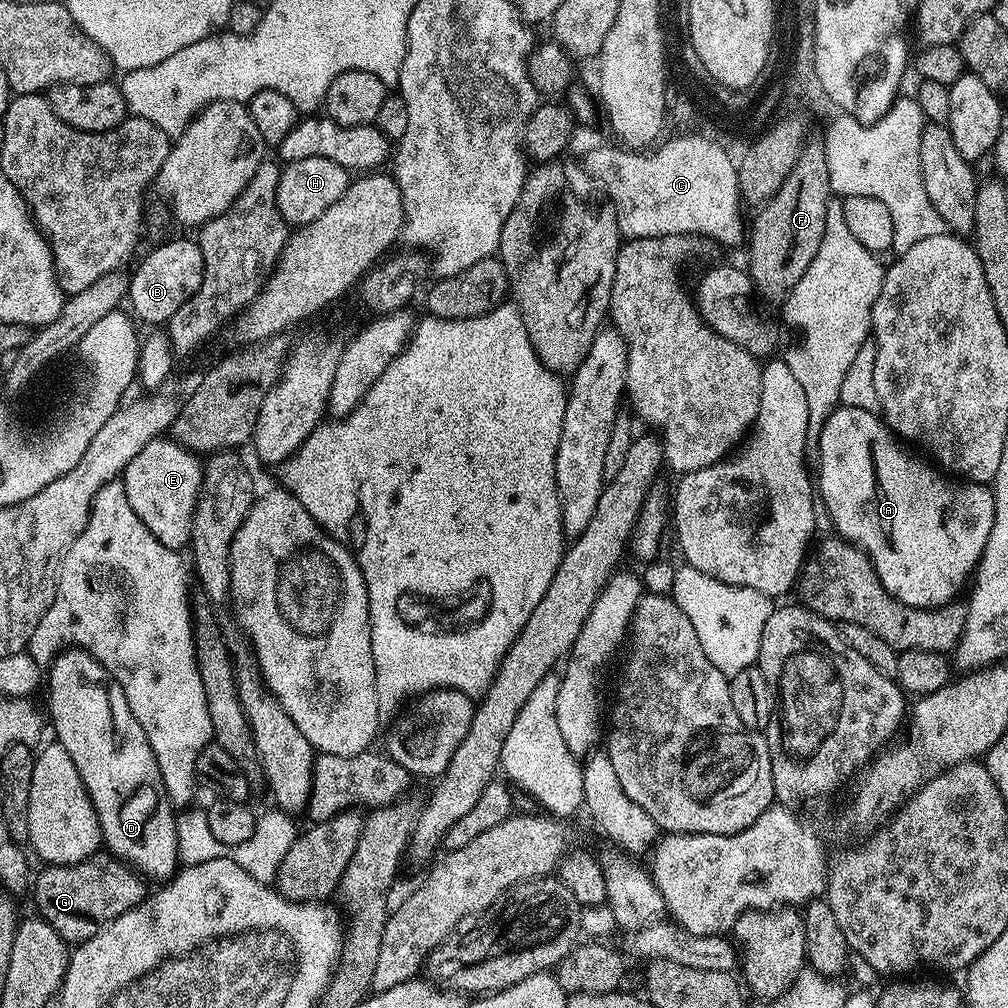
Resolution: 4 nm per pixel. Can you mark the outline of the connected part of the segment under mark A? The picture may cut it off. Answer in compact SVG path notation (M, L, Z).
M843 406L835 408L826 418L826 426L822 426L818 499L826 506L833 529L867 552L891 596L897 596L906 606L943 608L953 603L963 588L965 591L980 563L994 526L994 494L987 484L949 478L939 467L911 456L903 447L907 448L879 415Z

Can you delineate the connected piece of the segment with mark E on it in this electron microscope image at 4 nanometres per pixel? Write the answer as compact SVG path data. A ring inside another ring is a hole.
M171 438L150 441L124 468L122 483L134 514L142 518L146 530L162 542L162 546L184 550L192 538L192 519L204 481L204 469L197 453L190 452Z

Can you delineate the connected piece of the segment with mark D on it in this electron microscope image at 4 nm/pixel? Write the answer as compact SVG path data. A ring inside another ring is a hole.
M74 647L66 648L64 651L57 654L56 659L52 661L50 667L47 669L46 688L47 684L48 708L46 707L46 712L50 717L51 731L52 728L56 731L55 739L66 750L66 754L70 754L70 758L74 758L74 766L78 766L78 774L82 778L82 782L90 794L90 802L98 814L103 847L107 849L111 855L117 856L117 858L123 860L124 863L132 865L141 876L147 878L149 881L160 880L156 882L164 882L175 876L178 871L178 865L180 864L178 834L176 833L177 813L174 811L172 803L168 801L168 795L166 794L164 783L162 782L162 774L158 770L158 762L154 758L154 750L150 750L150 742L146 742L146 730L142 730L142 726L138 726L138 718L134 718L134 714L130 714L130 702L126 698L122 686L118 686L116 679L112 677L91 654L86 650Z

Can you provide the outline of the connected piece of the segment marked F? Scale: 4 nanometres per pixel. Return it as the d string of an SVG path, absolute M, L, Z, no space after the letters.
M805 143L798 162L790 170L786 182L759 209L756 221L751 221L750 237L746 242L748 264L746 271L759 295L768 300L783 302L788 291L806 274L806 266L814 262L818 246L826 234L826 214L834 193L830 186L830 170L823 143Z

